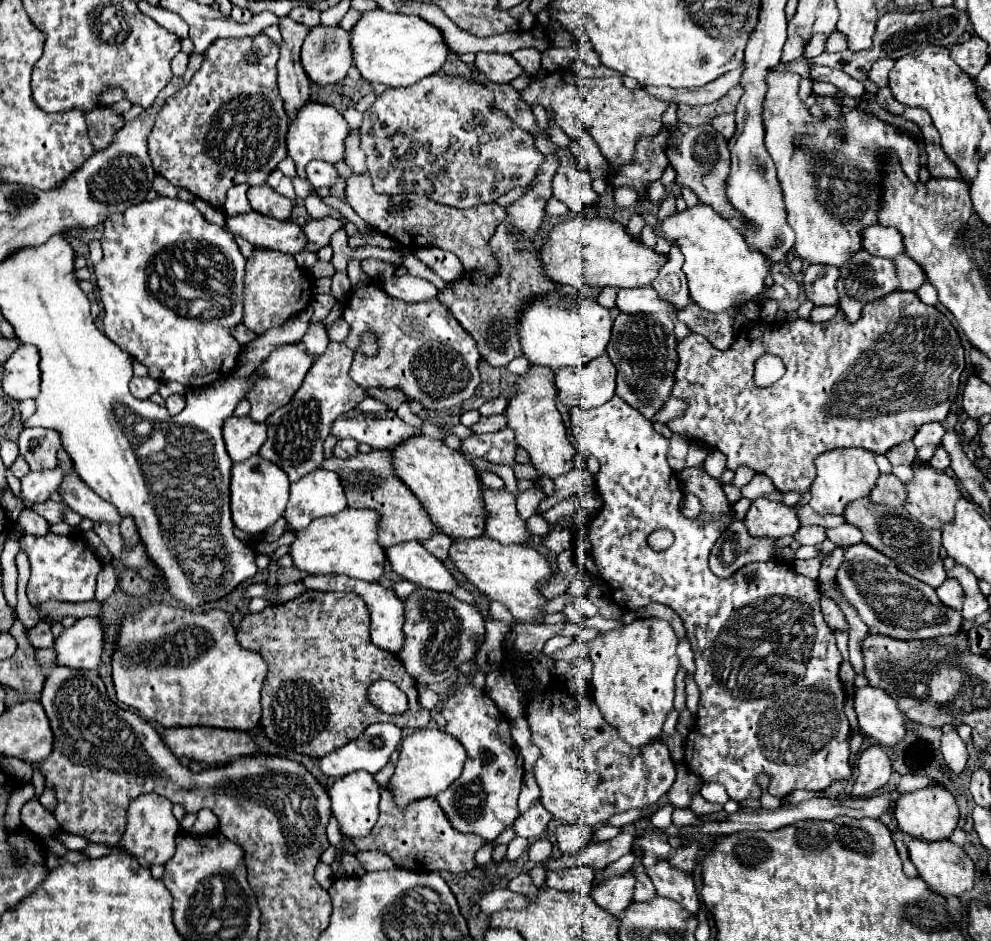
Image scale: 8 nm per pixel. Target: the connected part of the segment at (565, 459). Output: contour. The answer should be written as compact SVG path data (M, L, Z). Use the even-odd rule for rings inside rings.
M530 366L530 372L522 376L518 382L518 392L506 408L508 426L516 434L518 446L522 446L530 454L530 462L540 476L550 480L566 474L574 466L574 446L566 436L566 428L562 424L562 416L556 408L556 388L552 382L552 370L540 370L540 366Z

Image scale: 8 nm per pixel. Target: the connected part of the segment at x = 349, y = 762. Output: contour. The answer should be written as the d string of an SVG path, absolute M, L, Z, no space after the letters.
M370 724L356 740L352 740L346 746L320 758L320 770L322 770L322 774L332 776L332 778L342 778L356 770L366 770L370 774L376 774L378 770L382 770L386 766L390 754L398 748L400 740L402 740L402 730L396 724Z

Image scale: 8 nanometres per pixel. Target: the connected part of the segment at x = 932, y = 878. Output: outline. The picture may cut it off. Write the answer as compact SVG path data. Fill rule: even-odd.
M908 840L906 842L908 856L918 870L918 876L928 884L930 890L936 890L942 896L960 896L974 886L974 862L970 856L950 840L940 842L924 842L924 840Z

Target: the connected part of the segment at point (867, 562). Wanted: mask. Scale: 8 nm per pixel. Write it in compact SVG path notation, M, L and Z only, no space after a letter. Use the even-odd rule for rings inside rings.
M864 542L848 546L844 550L844 562L840 564L834 580L846 602L856 608L860 620L870 628L870 632L898 640L916 640L918 620L926 620L922 630L928 634L924 634L924 638L932 638L932 630L944 636L956 636L962 632L964 620L958 610L944 606L936 598L934 588L904 574L902 570L898 570L896 562L892 562L878 550L864 546Z

